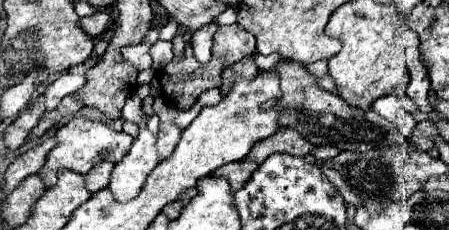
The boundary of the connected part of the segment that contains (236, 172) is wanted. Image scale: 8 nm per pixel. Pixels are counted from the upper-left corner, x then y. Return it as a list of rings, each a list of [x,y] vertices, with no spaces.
[[[246,160],[244,162],[230,162],[228,166],[222,166],[220,170],[216,170],[214,176],[226,178],[230,182],[232,192],[236,192],[236,190],[240,190],[248,182],[248,178],[252,176],[252,172],[256,168],[258,168],[256,162],[246,162]]]

